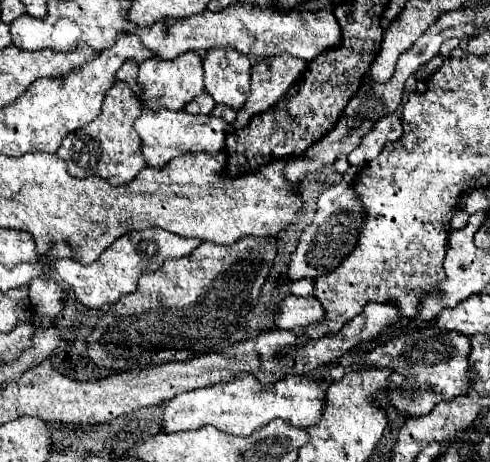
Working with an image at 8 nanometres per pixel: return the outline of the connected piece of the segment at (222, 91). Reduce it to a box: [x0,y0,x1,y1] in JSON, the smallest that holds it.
[203,48,251,108]

